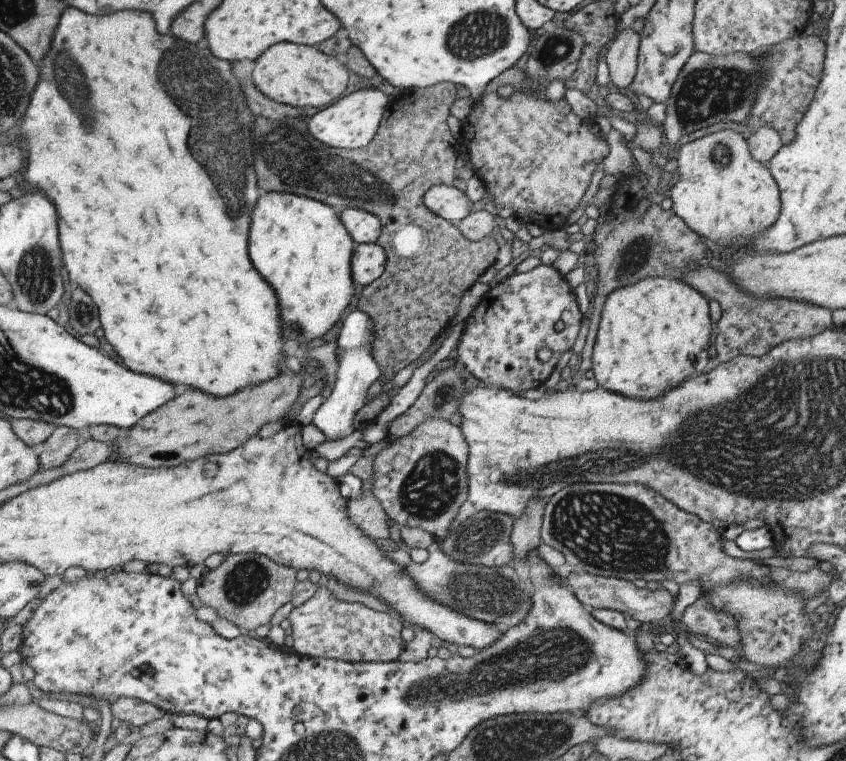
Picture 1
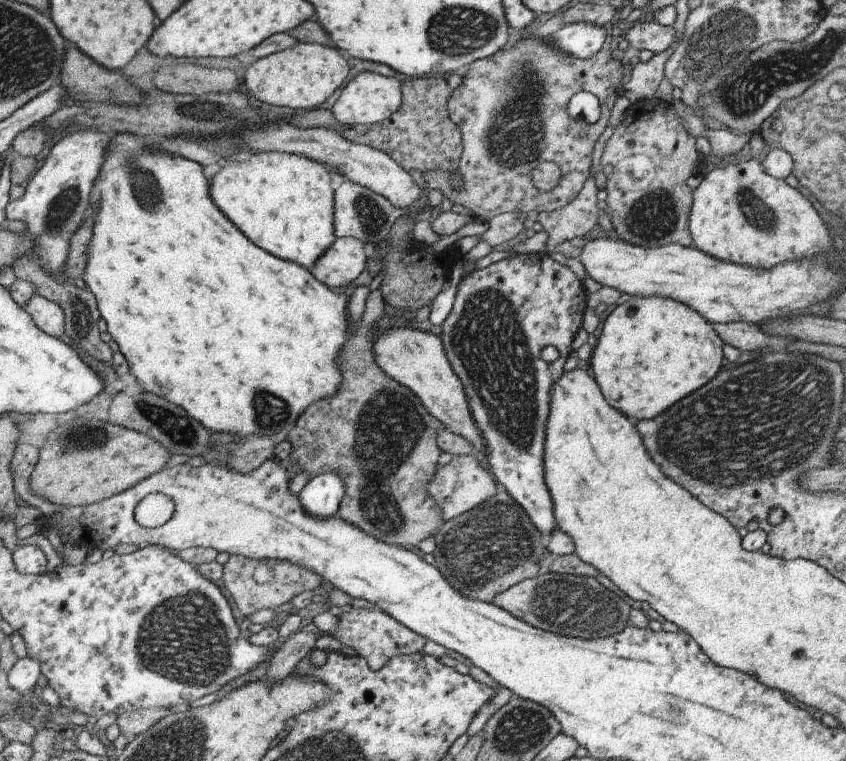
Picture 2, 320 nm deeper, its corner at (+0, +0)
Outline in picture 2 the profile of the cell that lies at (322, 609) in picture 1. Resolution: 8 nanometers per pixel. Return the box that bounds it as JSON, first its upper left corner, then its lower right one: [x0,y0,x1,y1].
[333,608,428,671]

